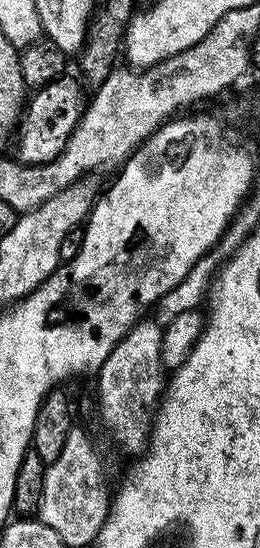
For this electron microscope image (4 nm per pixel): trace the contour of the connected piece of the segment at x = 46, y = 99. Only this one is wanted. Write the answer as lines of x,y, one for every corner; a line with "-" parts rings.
59,78
48,82
29,97
16,129
16,156
21,163
47,164
61,154
64,146
68,146
70,135
76,130
88,103
88,96
87,93
82,93
81,83
78,85
74,80
65,80

